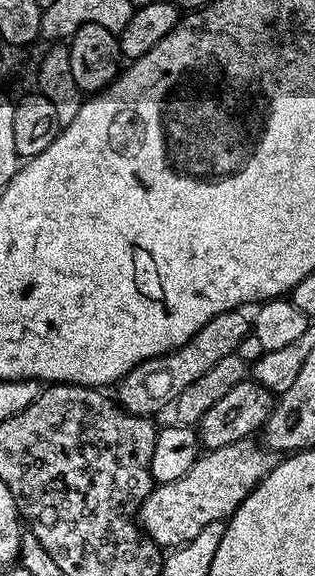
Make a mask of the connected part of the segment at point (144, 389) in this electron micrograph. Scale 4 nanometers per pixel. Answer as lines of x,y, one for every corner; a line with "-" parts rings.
230,309
221,315
217,315
213,319
209,319
209,323
205,323
205,327
201,327
197,331
197,335
193,335
191,339
186,341
181,347
171,349
167,353
157,355
153,359
145,359
137,367
133,367
133,371
129,371
117,383
117,400
128,413
137,413
140,415
155,415
158,409
170,406
179,396
181,391
185,391
185,387
189,387
189,383
193,383
196,379
201,379
201,375
205,375
205,371
209,371
209,367
213,367
213,363
217,363
220,359
225,359
225,355
233,353
243,339
252,332
253,325
249,320
248,314
239,309

